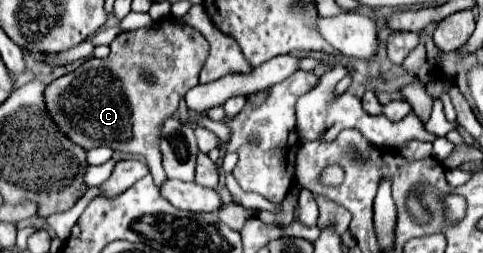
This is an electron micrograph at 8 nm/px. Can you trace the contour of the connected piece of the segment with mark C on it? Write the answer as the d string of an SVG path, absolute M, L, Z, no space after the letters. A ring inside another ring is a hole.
M168 16L152 28L118 34L110 44L112 52L108 58L90 58L74 72L50 82L44 94L50 116L72 142L86 150L108 146L116 152L142 154L156 184L168 180L158 148L162 124L178 110L184 94L198 84L200 68L208 56L206 38L198 30L174 22ZM142 70L154 74L154 84L144 80Z

